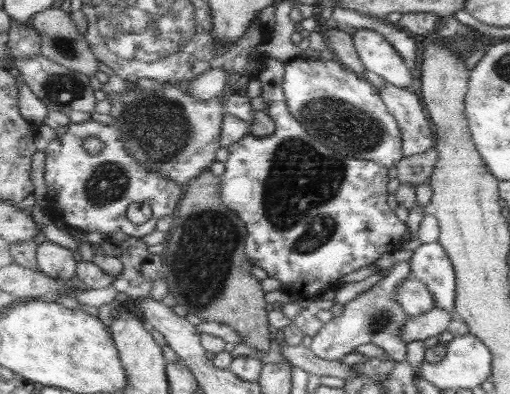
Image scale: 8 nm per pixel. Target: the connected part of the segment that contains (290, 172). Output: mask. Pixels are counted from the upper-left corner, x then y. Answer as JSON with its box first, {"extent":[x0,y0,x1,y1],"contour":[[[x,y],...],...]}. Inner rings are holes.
{"extent":[221,58,409,301],"contour":[[[270,58],[256,73],[263,88],[265,110],[276,122],[276,131],[269,136],[249,133],[227,147],[229,157],[221,176],[224,180],[221,195],[224,204],[237,212],[248,227],[245,255],[249,261],[265,270],[267,276],[280,280],[282,289],[308,301],[319,298],[325,290],[334,290],[339,278],[375,264],[385,254],[403,250],[409,228],[387,204],[388,168],[379,162],[341,154],[317,142],[300,119],[288,110],[284,93],[285,65],[279,59]]]}

